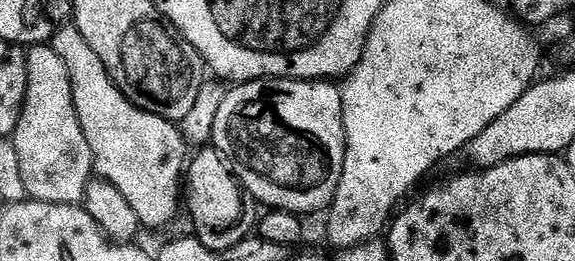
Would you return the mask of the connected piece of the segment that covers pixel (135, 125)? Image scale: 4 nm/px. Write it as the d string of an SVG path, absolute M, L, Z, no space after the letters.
M68 23L51 36L51 49L65 63L71 80L73 103L79 116L85 139L91 148L93 169L102 180L113 183L126 202L137 215L140 226L159 229L167 225L181 209L181 182L185 177L185 162L189 157L189 145L184 141L180 126L173 121L166 121L155 113L145 111L132 103L121 90L115 86L115 80L105 71L105 63L97 59L97 51L89 47L85 35L73 23Z

